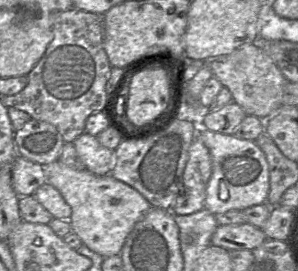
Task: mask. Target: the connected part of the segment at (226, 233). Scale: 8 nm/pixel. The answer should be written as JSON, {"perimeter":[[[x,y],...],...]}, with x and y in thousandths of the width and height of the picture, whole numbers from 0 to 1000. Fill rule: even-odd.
{"perimeter":[[[836,823],[802,830],[735,830],[708,875],[708,904],[758,923],[849,923],[896,875],[876,841]]]}

